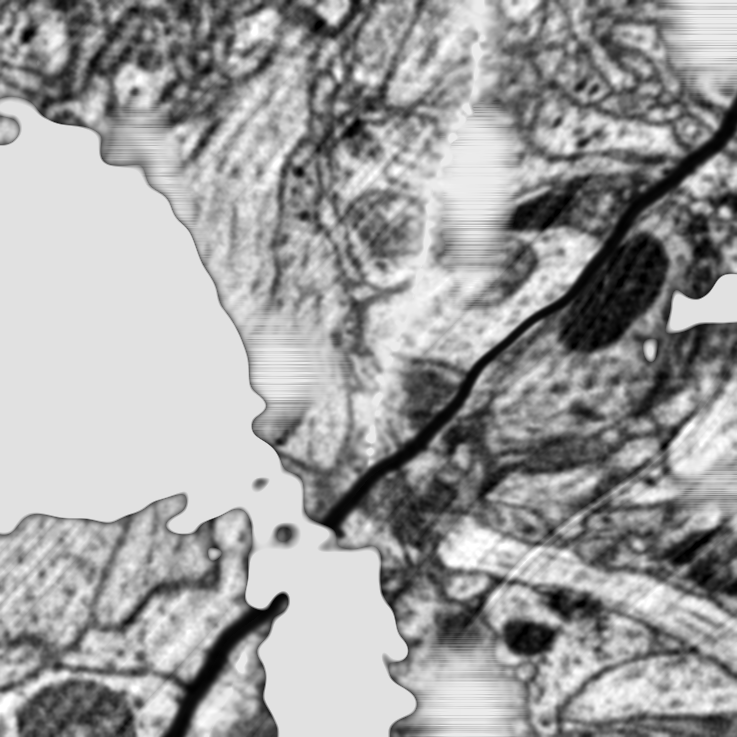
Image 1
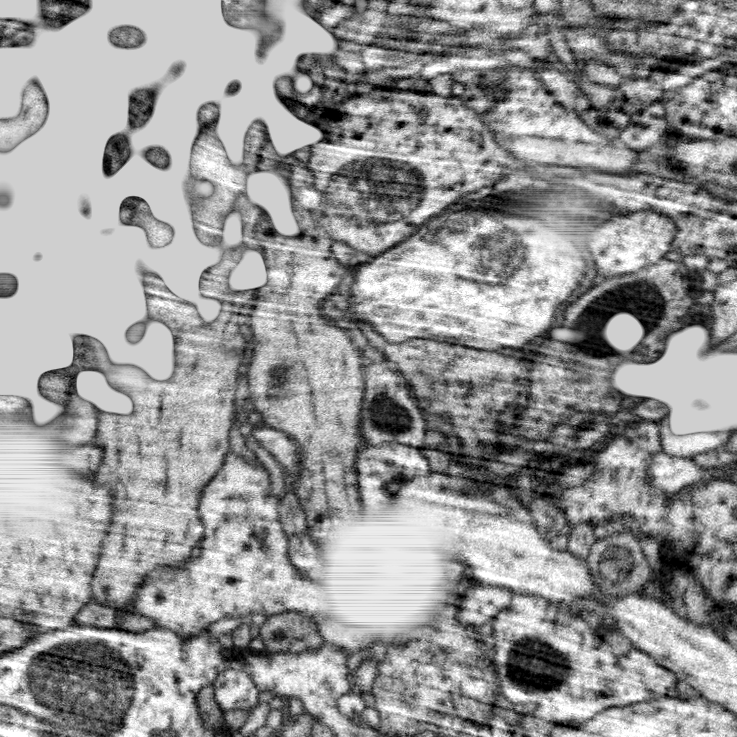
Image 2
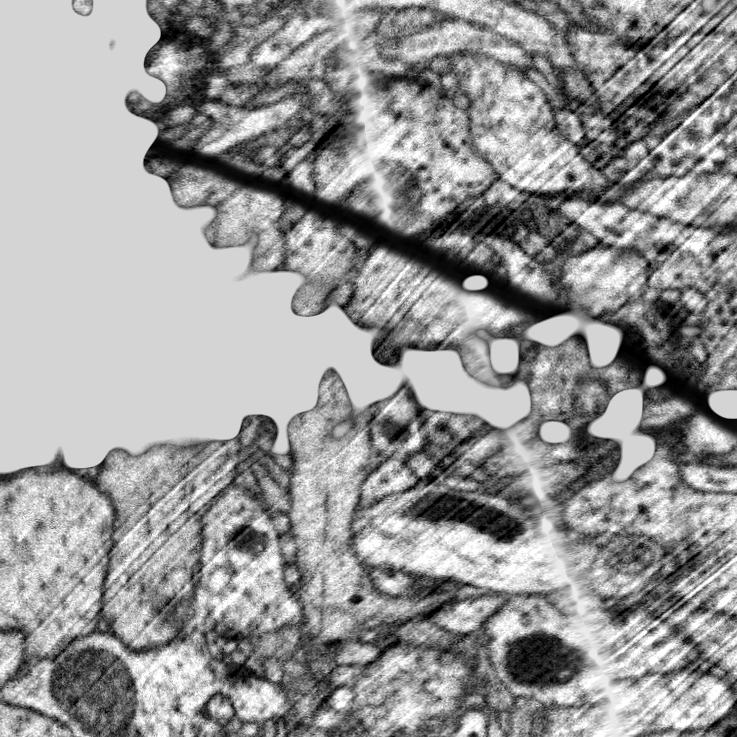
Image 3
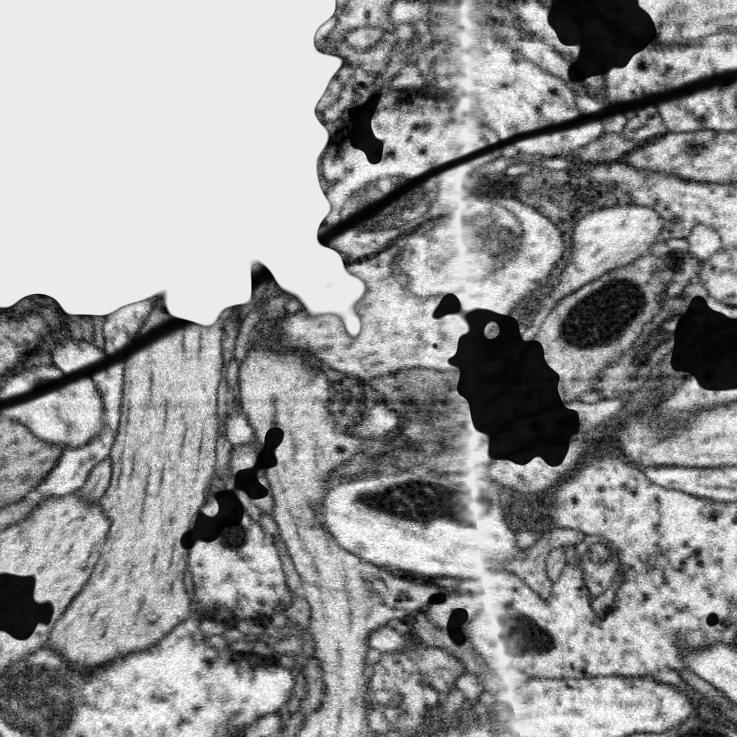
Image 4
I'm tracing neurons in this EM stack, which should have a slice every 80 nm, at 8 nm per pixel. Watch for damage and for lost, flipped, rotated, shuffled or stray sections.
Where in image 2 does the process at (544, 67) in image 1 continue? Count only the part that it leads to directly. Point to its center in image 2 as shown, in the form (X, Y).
(570, 95)

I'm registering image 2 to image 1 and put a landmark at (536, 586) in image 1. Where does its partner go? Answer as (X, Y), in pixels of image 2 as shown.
(555, 604)

